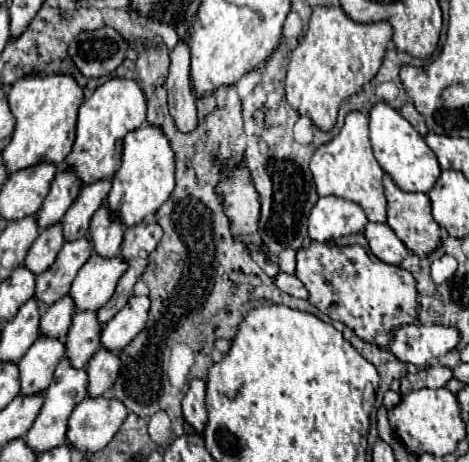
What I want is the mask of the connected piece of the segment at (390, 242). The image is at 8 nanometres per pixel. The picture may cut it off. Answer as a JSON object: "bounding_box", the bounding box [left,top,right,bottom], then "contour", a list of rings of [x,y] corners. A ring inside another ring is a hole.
{"bounding_box":[364,223,408,265],"contour":[[[368,223],[364,231],[370,251],[384,263],[400,265],[408,255],[406,245],[396,237],[396,233],[384,223]]]}

